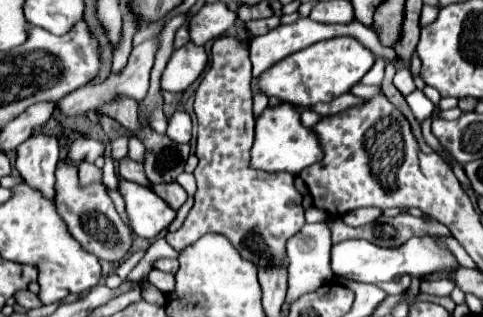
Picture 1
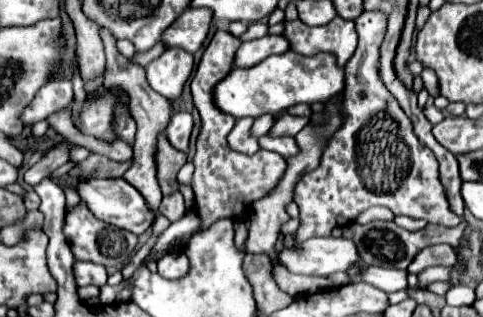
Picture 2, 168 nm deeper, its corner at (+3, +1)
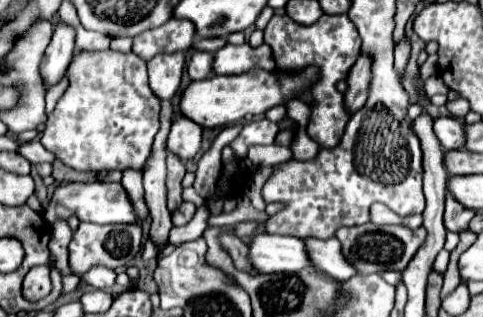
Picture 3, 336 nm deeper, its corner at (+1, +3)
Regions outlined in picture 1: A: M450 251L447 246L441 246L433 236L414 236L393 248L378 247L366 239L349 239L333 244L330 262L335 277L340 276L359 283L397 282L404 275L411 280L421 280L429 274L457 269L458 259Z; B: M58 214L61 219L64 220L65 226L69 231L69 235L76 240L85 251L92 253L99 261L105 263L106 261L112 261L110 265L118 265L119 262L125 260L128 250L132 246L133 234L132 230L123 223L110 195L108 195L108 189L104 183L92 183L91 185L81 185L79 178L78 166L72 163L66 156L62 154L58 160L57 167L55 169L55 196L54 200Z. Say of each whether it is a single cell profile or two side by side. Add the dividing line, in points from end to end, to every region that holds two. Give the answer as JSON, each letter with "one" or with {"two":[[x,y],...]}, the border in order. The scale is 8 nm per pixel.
{"A":"one","B":"one"}

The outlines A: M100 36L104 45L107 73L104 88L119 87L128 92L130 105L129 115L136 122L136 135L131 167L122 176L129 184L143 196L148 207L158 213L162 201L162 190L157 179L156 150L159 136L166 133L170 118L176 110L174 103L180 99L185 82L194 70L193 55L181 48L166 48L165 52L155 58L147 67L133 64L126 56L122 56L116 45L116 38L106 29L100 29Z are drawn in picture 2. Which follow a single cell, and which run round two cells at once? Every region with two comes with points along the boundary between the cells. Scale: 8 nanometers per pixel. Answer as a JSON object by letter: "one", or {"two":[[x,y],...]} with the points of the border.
{"A":{"two":[[144,68],[148,84],[174,102]]}}

